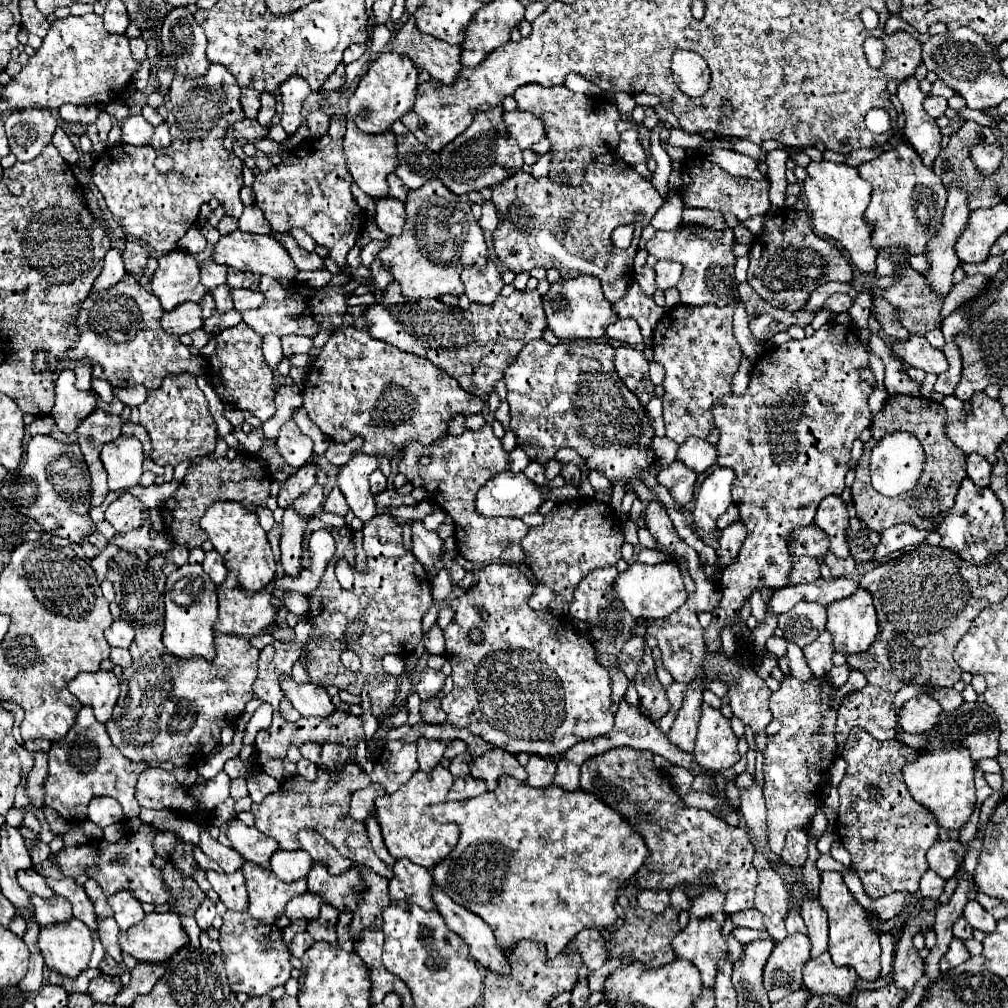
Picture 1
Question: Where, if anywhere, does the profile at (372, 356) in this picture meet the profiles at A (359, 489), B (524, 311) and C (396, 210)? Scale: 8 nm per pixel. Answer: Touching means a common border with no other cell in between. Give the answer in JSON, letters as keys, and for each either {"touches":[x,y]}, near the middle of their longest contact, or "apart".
{"A":{"touches":[366,454]},"B":{"touches":[425,359]},"C":"apart"}

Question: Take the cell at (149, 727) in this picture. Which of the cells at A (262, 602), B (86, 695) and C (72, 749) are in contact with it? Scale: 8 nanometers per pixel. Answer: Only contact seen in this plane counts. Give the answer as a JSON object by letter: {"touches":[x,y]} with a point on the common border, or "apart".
{"A":{"touches":[232,635]},"B":{"touches":[116,701]},"C":{"touches":[120,749]}}

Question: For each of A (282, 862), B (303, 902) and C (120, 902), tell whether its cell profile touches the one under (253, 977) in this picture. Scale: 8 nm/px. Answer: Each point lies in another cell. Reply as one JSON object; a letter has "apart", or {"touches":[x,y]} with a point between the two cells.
{"A":{"touches":[285,881]},"B":{"touches":[291,898]},"C":"apart"}

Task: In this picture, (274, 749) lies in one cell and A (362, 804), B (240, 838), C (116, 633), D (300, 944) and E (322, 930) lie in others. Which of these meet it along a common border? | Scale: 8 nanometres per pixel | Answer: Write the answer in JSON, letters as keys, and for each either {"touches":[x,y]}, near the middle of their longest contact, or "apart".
{"A":"apart","B":"apart","C":"apart","D":"apart","E":"apart"}

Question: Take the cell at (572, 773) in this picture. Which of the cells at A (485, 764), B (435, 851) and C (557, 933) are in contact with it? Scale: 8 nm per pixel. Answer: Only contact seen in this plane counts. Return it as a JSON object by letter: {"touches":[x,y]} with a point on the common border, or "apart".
{"A":"apart","B":"apart","C":{"touches":[563,787]}}

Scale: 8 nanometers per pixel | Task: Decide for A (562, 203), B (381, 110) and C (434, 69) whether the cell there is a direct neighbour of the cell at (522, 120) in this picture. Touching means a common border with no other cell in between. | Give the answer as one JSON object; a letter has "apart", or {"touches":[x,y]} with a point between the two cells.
{"A":"apart","B":"apart","C":"apart"}

